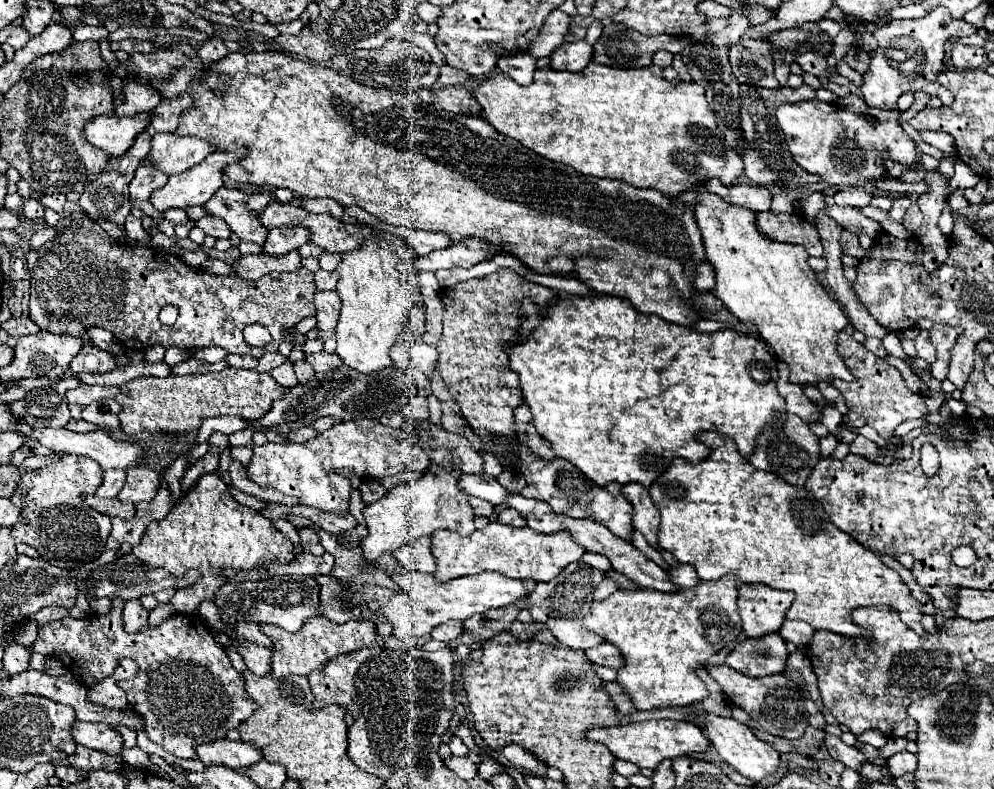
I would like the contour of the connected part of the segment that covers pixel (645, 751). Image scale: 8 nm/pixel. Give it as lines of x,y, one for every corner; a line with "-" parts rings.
646,720
646,722
634,722
634,724
626,724
626,726
614,726
614,728
594,728
590,732
586,732
586,736
590,740
602,742
608,746
608,750
622,760
628,760
632,764
636,764
638,768
656,768
664,758
676,758
682,754
700,754
706,752
710,742
706,740
706,736
702,736
704,732
684,720

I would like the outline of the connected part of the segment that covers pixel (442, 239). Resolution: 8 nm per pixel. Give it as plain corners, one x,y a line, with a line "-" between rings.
410,230
406,238
412,242
418,256
426,256
434,250
442,250
442,248
448,246
448,236
440,234
440,232
430,234
430,232
424,232
424,230

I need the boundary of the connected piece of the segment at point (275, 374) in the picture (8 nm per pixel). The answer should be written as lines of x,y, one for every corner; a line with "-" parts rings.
286,360
284,364
280,364
278,368
272,368
270,372
268,372
280,386
284,386
284,388
292,388
292,386
296,386
298,384
298,380
296,380
296,374
294,374
294,370
292,370
292,362
290,360

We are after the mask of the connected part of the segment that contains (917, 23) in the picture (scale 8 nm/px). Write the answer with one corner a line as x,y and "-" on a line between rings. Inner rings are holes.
938,6
928,16
918,20
892,20
890,24
878,26
874,38
878,40
878,50
870,54
870,70
864,74
862,96
864,102
872,108
880,110
896,110
898,98
912,90
922,90
930,96
940,98
942,106
954,104
954,96
950,90
938,84
938,74
942,72
942,58
944,58
944,42
956,36
972,36
976,28
964,20
956,20
946,12
946,8

